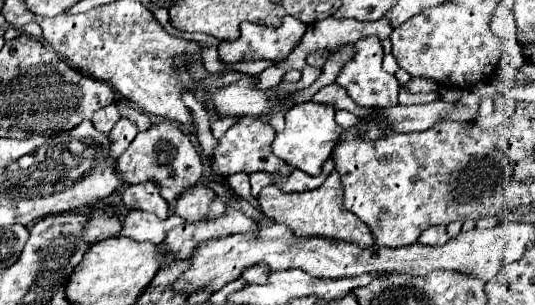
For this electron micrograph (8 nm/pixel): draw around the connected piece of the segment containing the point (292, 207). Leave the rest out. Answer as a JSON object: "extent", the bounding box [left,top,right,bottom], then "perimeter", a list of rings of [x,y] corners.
{"extent":[257,170,373,248],"perimeter":[[[335,170],[327,176],[327,180],[319,188],[315,188],[311,192],[297,194],[297,192],[283,192],[275,186],[267,186],[261,190],[257,200],[259,200],[265,216],[273,218],[277,224],[285,224],[295,236],[301,236],[301,238],[321,236],[321,238],[329,238],[329,240],[351,242],[351,244],[361,246],[361,248],[373,246],[373,236],[371,236],[367,224],[361,222],[349,210],[345,210],[341,176]]]}

